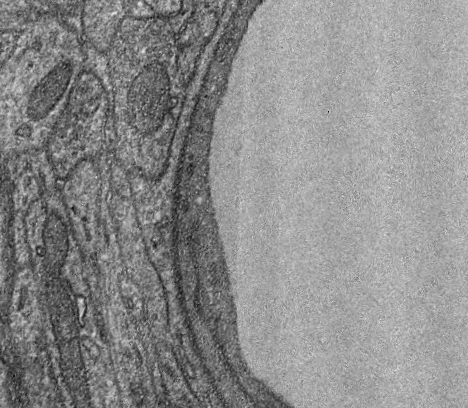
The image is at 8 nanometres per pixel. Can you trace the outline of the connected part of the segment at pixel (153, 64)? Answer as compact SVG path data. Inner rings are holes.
M127 14L108 50L108 66L114 86L116 145L112 155L127 174L155 180L166 169L188 85L178 67L176 34L167 18L136 18Z

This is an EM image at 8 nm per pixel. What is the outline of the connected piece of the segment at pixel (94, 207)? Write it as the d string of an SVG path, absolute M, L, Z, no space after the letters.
M81 160L71 171L68 177L60 182L60 194L67 209L74 238L84 256L95 256L98 241L98 195L99 195L99 176L94 160Z

